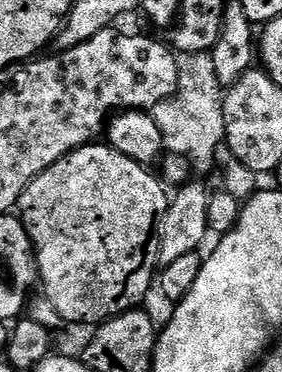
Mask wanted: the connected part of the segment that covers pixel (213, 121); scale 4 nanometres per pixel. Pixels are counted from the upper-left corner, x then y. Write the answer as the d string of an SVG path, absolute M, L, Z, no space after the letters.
M183 53L179 57L179 82L175 95L156 104L150 114L162 130L165 149L171 155L183 156L192 162L211 163L218 146L226 140L224 87L212 56L209 53Z

